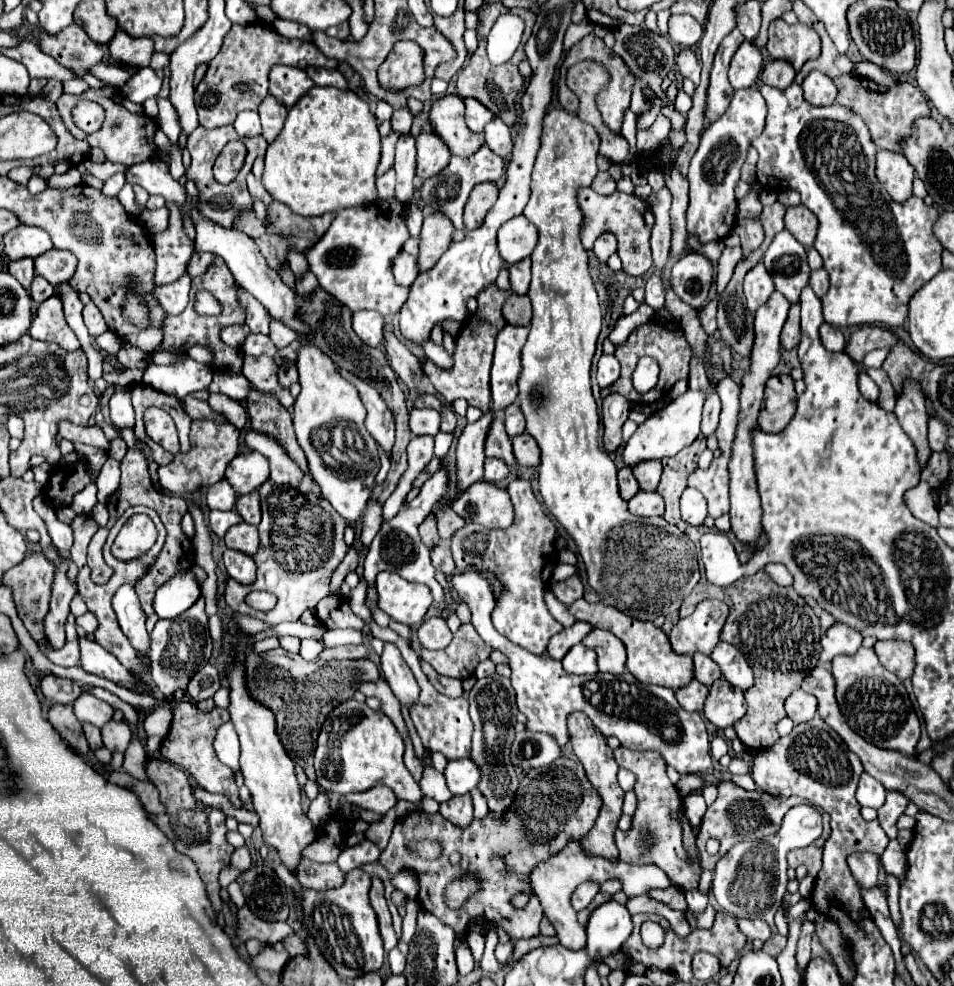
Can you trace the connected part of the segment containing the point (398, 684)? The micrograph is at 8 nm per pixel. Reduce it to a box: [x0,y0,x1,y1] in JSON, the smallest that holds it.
[380,644,418,710]

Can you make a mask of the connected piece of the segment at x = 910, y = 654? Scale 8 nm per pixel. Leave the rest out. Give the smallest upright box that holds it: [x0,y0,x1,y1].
[874,642,914,680]

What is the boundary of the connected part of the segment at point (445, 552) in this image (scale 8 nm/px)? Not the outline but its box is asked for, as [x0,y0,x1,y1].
[432,546,454,578]

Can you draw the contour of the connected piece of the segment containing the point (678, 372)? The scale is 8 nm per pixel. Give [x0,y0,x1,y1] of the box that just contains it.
[600,316,692,404]

